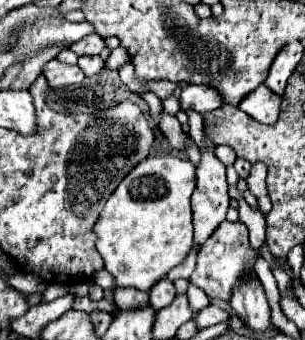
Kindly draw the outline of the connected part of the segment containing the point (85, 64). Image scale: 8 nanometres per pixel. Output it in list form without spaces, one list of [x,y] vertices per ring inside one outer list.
[[[81,56],[79,68],[85,72],[85,76],[93,76],[103,68],[103,60],[101,60],[101,56]]]

